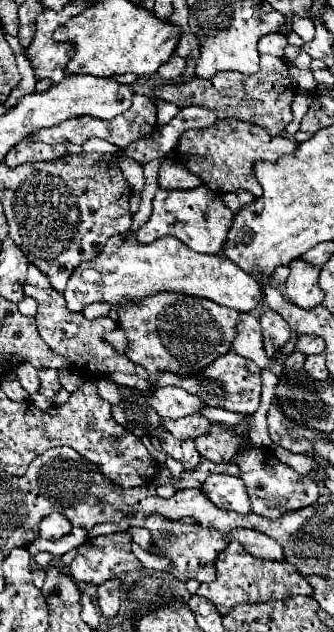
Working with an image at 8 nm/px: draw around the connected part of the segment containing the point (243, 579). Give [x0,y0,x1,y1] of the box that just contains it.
[196,539,312,615]

